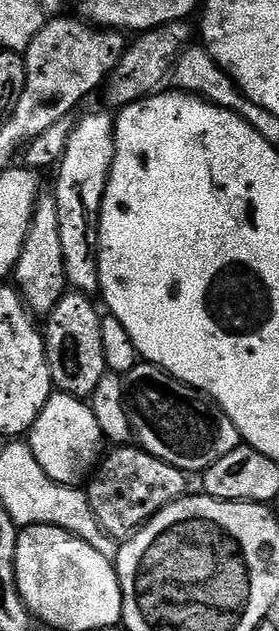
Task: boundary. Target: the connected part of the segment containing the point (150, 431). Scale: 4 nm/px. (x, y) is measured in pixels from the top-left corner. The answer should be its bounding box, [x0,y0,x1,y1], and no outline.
[124,362,241,474]

